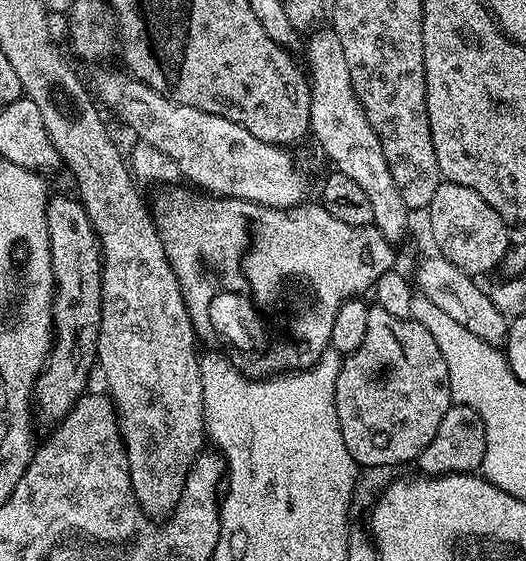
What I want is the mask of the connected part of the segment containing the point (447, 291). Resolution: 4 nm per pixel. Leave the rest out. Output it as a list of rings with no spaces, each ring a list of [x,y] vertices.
[[[439,255],[422,260],[416,269],[416,277],[414,276],[415,288],[423,298],[439,306],[448,317],[454,318],[455,322],[459,322],[464,329],[468,329],[486,344],[501,346],[509,327],[508,317],[496,309],[487,290],[480,288],[477,283],[479,282],[473,276]]]

